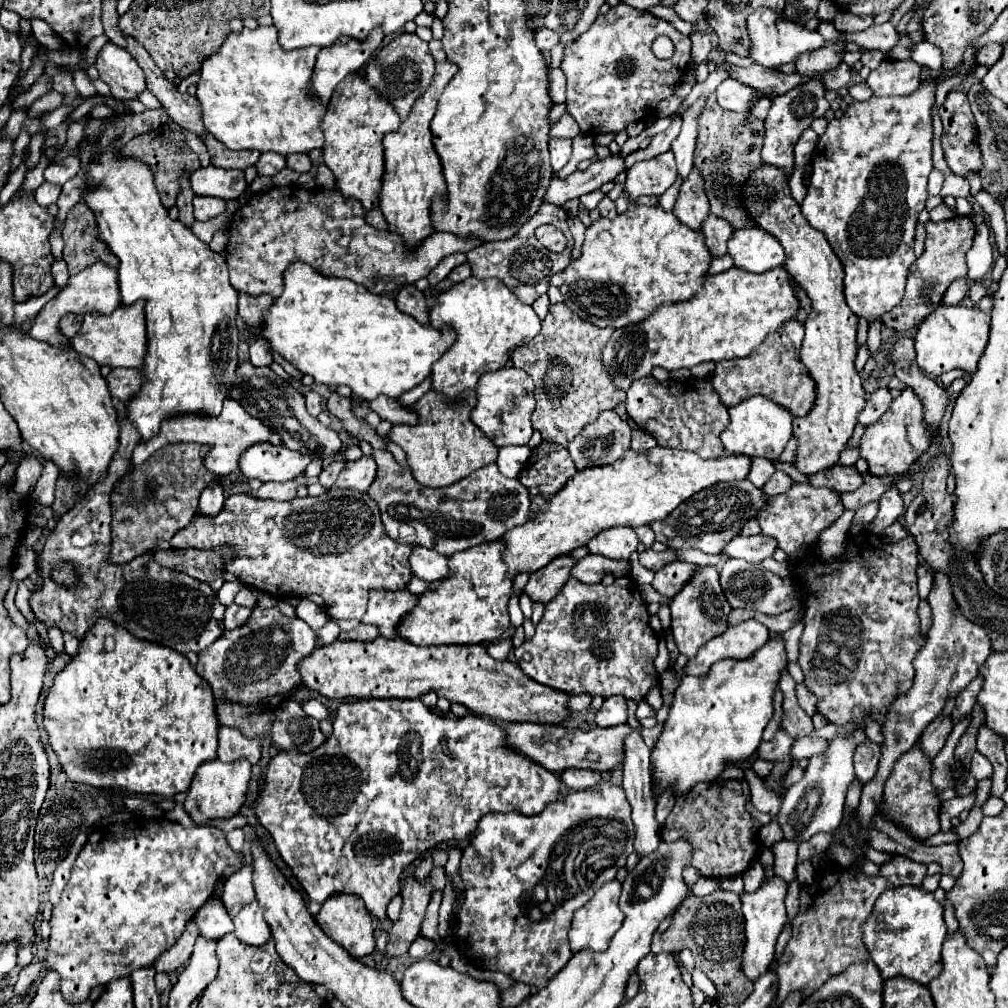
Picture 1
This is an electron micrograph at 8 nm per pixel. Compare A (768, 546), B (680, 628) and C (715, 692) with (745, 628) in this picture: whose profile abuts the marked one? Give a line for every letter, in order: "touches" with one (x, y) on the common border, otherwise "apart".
A: apart
B: touches (707, 642)
C: touches (728, 658)

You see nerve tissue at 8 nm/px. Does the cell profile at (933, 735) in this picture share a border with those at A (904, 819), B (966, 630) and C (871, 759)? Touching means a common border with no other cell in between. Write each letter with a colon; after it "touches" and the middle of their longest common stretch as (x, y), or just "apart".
A: touches (923, 750)
B: touches (929, 723)
C: apart

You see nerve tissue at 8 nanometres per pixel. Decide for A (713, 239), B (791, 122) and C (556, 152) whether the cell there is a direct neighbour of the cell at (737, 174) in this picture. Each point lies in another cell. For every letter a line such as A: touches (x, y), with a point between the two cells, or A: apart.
A: touches (723, 219)
B: touches (763, 141)
C: apart

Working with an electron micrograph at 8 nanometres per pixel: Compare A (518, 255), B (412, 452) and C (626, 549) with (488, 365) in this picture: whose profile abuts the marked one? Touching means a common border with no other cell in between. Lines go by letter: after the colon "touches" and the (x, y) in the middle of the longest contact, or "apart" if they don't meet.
A: touches (505, 285)
B: touches (451, 398)
C: apart

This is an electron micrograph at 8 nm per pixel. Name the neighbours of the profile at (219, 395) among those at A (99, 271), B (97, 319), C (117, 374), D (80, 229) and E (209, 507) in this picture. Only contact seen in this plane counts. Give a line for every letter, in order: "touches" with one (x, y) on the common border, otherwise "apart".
A: touches (118, 286)
B: touches (145, 325)
C: touches (139, 386)
D: touches (99, 234)
E: apart

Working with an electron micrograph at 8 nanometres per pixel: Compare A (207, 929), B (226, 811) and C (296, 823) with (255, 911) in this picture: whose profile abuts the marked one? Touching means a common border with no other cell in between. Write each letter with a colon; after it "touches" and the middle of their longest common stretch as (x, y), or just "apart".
A: touches (233, 925)
B: apart
C: apart

